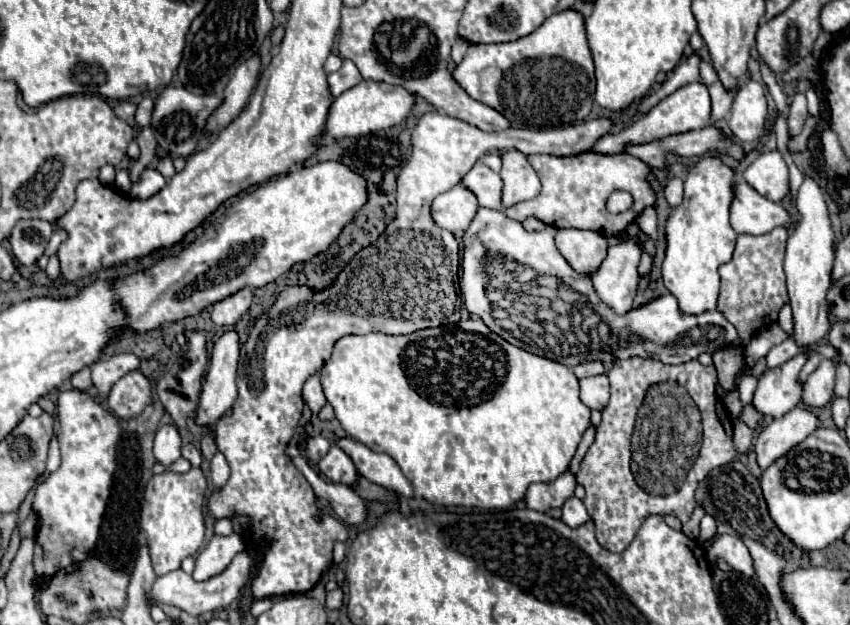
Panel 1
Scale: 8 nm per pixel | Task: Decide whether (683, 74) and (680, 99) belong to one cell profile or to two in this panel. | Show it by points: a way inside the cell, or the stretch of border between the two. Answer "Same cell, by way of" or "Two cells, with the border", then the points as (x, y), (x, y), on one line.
Two cells, with the border (640, 114), (647, 113), (653, 106), (656, 106), (669, 94), (673, 94), (681, 86), (700, 81)

